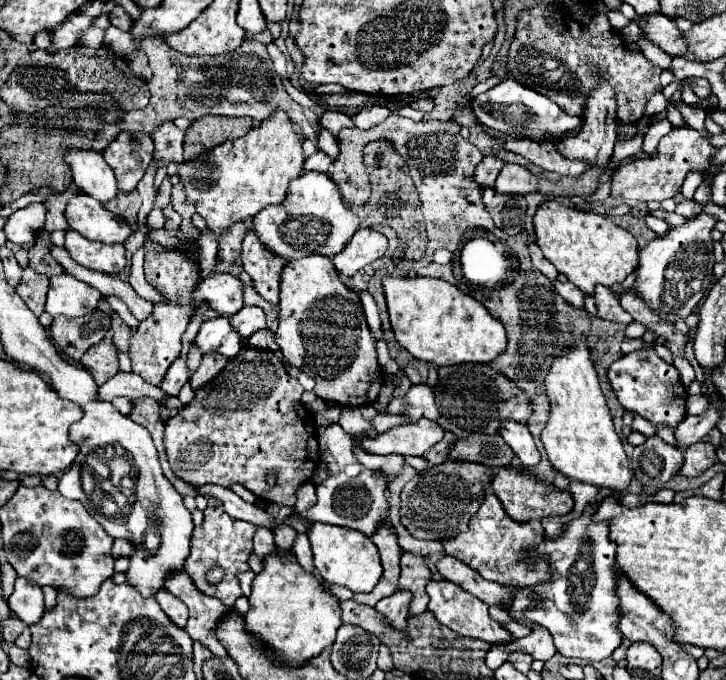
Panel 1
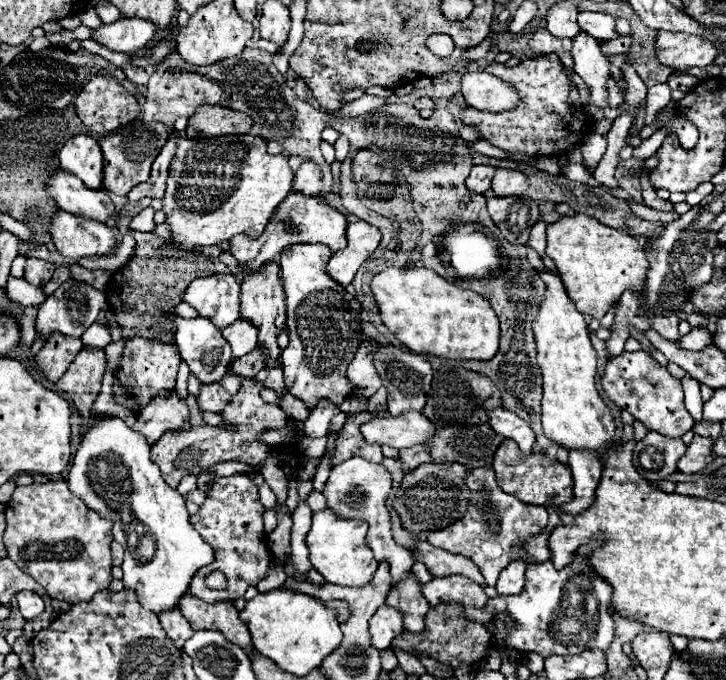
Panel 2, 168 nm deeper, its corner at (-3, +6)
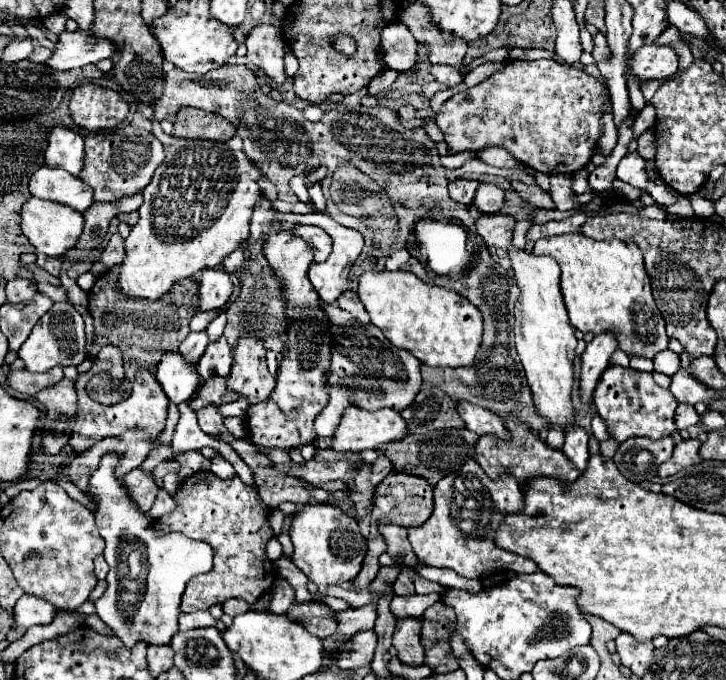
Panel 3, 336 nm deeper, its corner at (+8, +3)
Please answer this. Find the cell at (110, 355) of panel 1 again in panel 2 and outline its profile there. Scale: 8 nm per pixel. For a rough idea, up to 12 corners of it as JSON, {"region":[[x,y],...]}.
{"region":[[81,350],[55,384],[83,420],[101,390],[103,350]]}

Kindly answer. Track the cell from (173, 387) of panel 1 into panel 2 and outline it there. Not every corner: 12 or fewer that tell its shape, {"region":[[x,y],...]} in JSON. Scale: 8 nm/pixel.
{"region":[[157,396],[133,426],[155,444],[189,422],[187,402]]}

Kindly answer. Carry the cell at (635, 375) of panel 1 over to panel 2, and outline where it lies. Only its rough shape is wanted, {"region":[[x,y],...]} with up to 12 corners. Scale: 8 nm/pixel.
{"region":[[643,350],[605,366],[613,404],[669,438],[695,424],[681,382]]}

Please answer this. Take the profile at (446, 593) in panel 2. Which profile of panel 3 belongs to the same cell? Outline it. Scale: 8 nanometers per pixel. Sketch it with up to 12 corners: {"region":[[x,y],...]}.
{"region":[[440,593],[394,597],[396,617],[422,617],[440,601]]}

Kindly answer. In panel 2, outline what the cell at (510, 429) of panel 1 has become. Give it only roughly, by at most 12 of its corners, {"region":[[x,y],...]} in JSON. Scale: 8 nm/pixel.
{"region":[[505,408],[487,412],[489,426],[533,452],[535,434],[525,420]]}

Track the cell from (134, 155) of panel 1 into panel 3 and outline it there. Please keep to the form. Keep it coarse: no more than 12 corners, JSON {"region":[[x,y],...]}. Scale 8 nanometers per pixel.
{"region":[[150,131],[86,135],[94,201],[140,193],[164,147]]}

